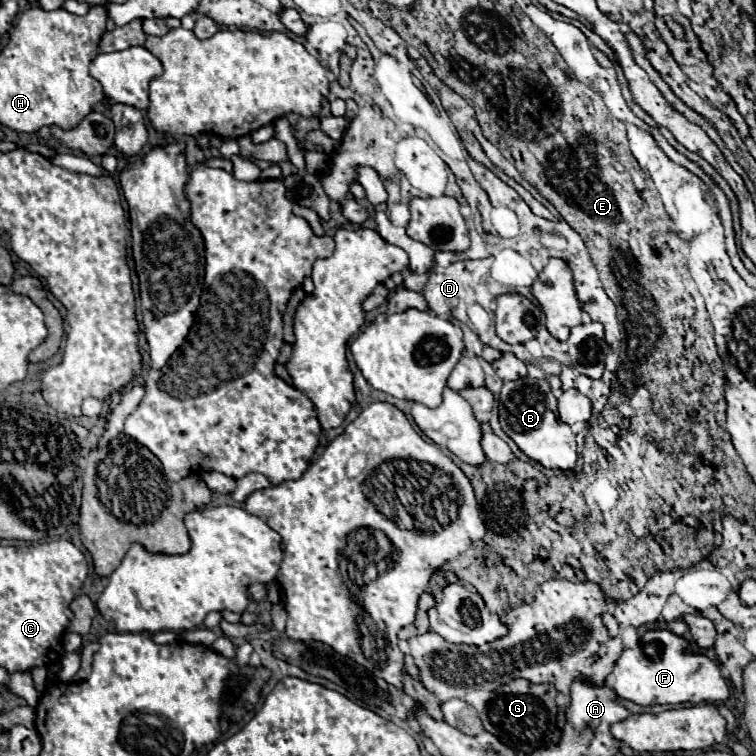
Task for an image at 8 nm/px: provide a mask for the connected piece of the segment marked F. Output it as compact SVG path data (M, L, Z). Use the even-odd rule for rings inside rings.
M669 629L647 631L637 647L623 649L613 669L611 687L621 699L631 699L639 705L725 701L729 697L729 683L723 679L717 661L705 653L687 651L687 647L689 643Z

